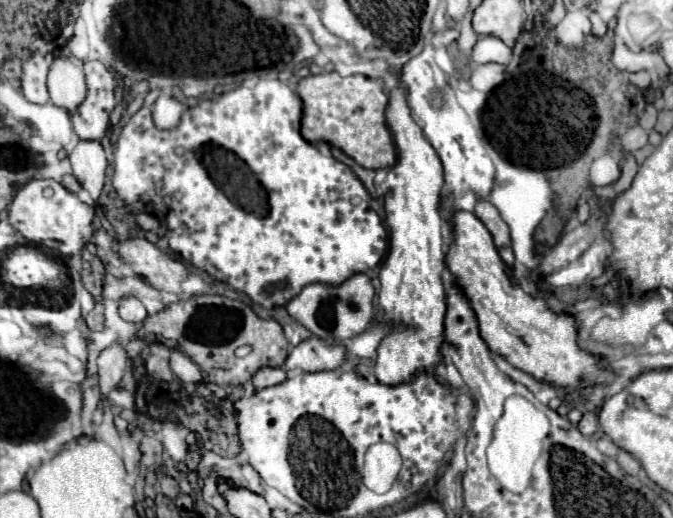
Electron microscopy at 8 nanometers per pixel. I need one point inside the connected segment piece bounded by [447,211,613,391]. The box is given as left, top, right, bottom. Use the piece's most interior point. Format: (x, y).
(520, 328)

